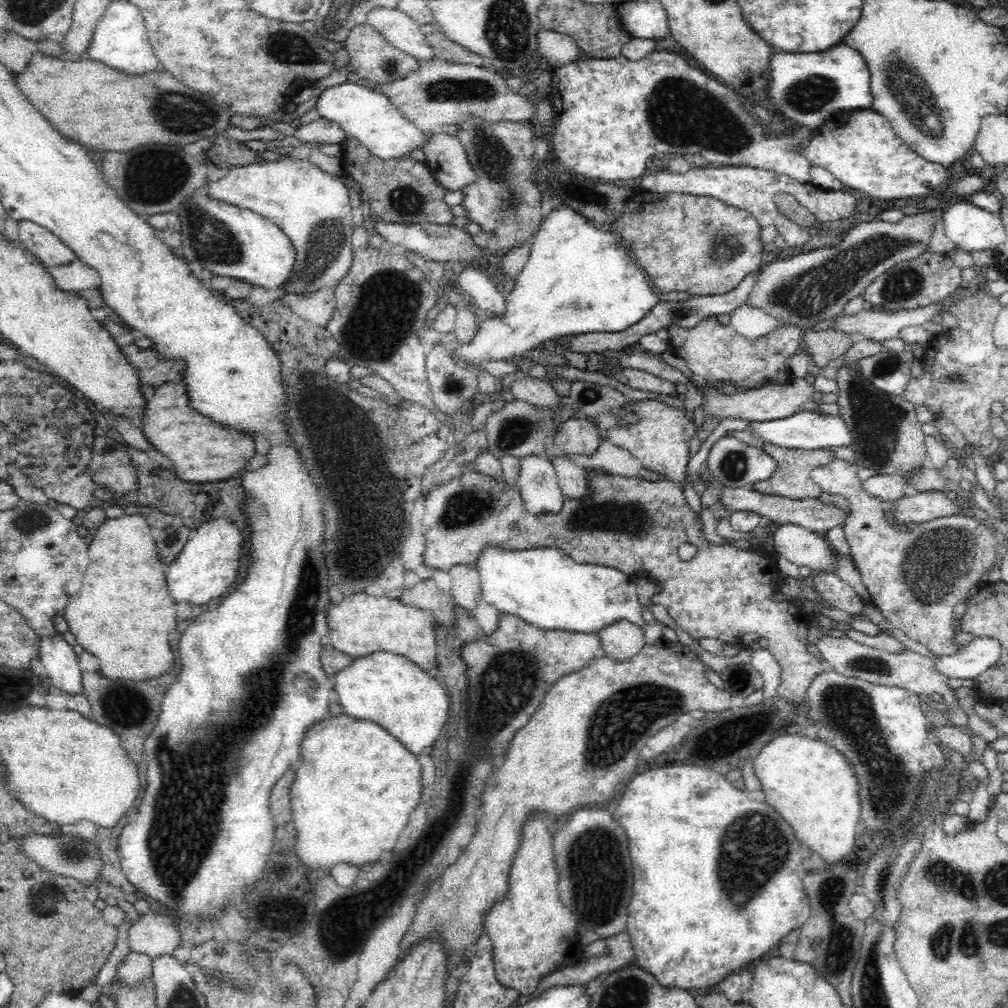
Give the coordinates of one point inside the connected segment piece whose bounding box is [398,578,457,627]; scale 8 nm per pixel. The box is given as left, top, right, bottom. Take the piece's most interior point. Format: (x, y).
(425, 595)

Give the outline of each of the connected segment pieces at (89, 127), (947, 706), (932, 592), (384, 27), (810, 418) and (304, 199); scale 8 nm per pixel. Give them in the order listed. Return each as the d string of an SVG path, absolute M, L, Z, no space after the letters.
M36 52L30 58L30 63L22 73L14 73L16 87L22 95L38 110L50 124L62 132L62 136L90 146L94 150L104 152L128 152L140 144L188 145L197 142L204 136L220 133L230 122L230 114L214 102L210 96L200 94L196 90L186 88L178 80L174 80L168 72L152 72L146 76L130 76L118 72L106 64L96 60L86 62L64 62Z
M824 634L814 644L824 660L824 665L840 675L860 678L869 684L882 684L890 687L898 687L899 689L904 688L921 696L923 699L930 698L935 693L940 695L944 699L942 709L945 710L945 713L949 717L949 723L956 727L966 728L968 715L960 707L960 703L955 696L956 690L953 690L948 684L950 678L940 674L935 669L934 661L929 657L914 651L902 651L898 654L892 654L884 649L875 649L860 644L846 636L833 637Z
M836 458L830 464L813 468L810 477L824 492L849 500L848 516L843 522L844 538L851 553L850 559L869 593L870 603L894 628L920 642L938 657L961 651L963 646L955 642L959 628L954 610L972 587L981 586L986 574L991 571L1001 544L999 534L985 522L964 514L936 518L913 526L906 532L900 531L896 523L890 524L886 520L886 509L877 496L864 490L863 481L857 476L858 470L856 464Z
M371 9L367 22L394 45L394 48L408 53L416 60L428 61L434 57L433 48L427 43L426 35L420 31L420 25L402 10Z
M800 410L792 416L766 422L753 422L749 425L750 432L757 434L761 440L767 440L776 446L800 450L818 450L851 446L853 436L847 424L839 415L824 414L818 410Z
M280 160L260 164L238 165L232 167L217 181L206 184L203 190L213 199L221 200L264 216L282 229L294 247L294 268L289 280L282 287L283 295L309 295L324 289L338 286L348 274L353 263L353 225L352 206L348 200L348 189L344 182L338 182L332 175L324 174L320 168L310 164L310 160Z

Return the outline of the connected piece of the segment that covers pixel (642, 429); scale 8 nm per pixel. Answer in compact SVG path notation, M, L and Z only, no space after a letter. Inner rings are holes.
M643 398L634 404L638 422L625 423L620 420L607 430L607 438L616 446L625 448L639 459L641 465L652 472L664 474L668 480L680 487L686 484L684 472L689 458L690 439L695 436L696 426L692 411L685 408L672 407L658 399Z

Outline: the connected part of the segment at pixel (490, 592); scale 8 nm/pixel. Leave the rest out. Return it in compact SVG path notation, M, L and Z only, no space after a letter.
M488 546L477 557L476 568L481 583L481 596L499 615L518 616L523 622L544 631L597 632L618 620L626 620L638 627L646 626L648 616L638 603L634 578L629 578L615 568L579 564L560 549L508 551Z

